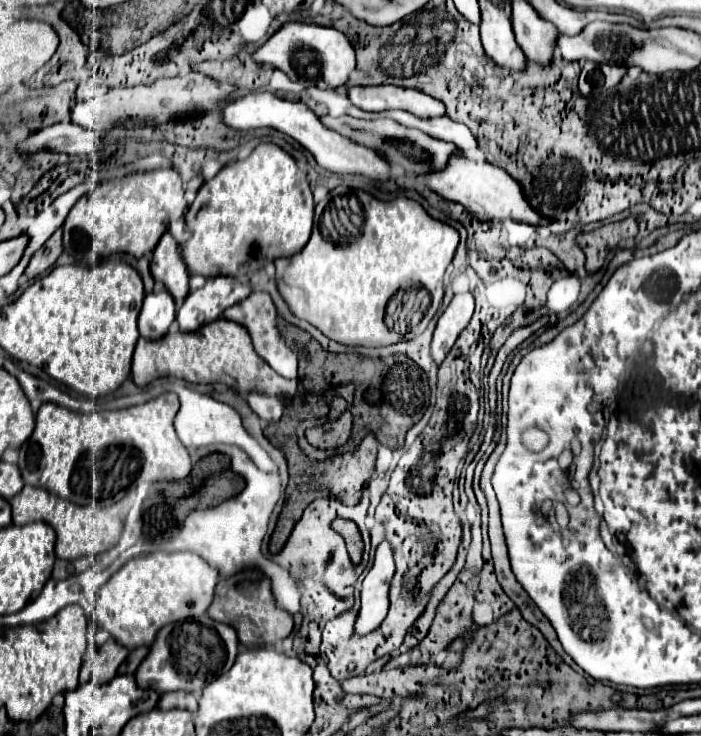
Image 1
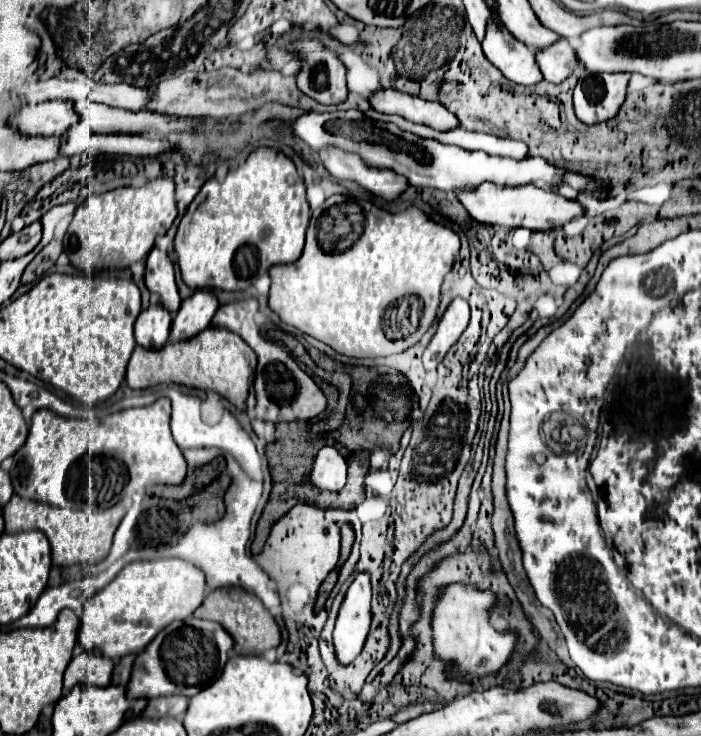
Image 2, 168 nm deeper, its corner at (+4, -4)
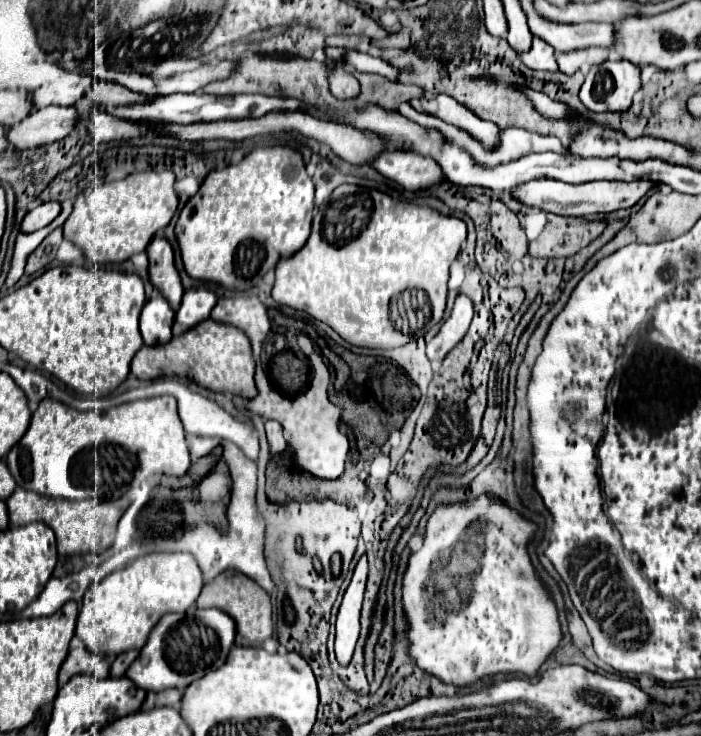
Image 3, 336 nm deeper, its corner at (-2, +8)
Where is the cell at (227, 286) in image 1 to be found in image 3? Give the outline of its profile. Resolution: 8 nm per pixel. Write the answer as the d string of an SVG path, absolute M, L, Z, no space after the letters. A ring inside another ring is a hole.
M192 288L192 290L184 292L184 300L182 300L180 310L176 312L176 320L174 320L174 336L184 334L188 328L210 318L210 312L212 312L216 300L218 300L216 294L206 288Z

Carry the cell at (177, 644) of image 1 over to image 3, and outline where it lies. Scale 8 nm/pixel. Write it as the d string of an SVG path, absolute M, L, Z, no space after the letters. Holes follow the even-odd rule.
M188 608L184 616L164 614L160 622L152 628L148 642L140 650L140 656L130 664L126 676L130 680L136 680L140 688L152 692L168 688L184 690L188 684L202 678L206 672L216 670L224 664L234 644L234 632L236 626L232 624L232 618L226 612L220 612L218 608Z

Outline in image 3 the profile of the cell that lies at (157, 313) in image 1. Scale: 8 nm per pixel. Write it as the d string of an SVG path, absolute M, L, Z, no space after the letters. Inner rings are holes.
M152 296L140 314L140 332L146 346L166 344L172 338L174 310L162 296Z

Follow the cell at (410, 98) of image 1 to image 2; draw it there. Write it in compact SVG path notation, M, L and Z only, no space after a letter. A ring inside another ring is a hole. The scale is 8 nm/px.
M378 90L370 98L370 106L382 114L398 114L410 122L426 124L438 130L450 130L458 126L458 120L440 102L426 102L418 96L410 96L398 90Z

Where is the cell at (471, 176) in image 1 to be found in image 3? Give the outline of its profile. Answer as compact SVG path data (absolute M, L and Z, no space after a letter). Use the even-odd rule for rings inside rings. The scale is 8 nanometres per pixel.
M532 180L528 184L512 188L514 198L528 206L538 206L546 212L560 214L560 216L590 216L590 214L610 214L620 208L632 208L646 192L660 186L660 182L654 180L634 180L634 182L622 182L622 180L600 180L600 182L586 182L586 184L566 184L556 180Z

